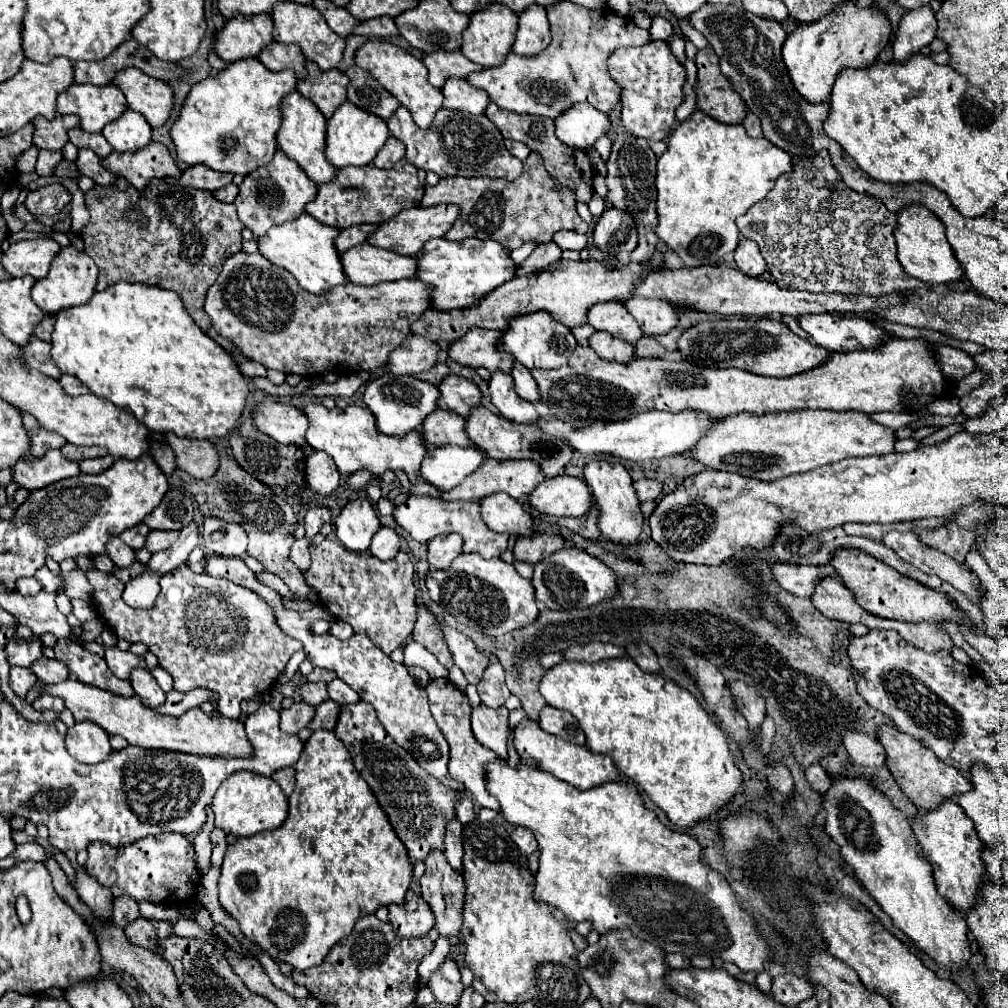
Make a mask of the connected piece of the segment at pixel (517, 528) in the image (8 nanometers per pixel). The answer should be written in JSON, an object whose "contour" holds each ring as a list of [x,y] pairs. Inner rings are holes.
{"contour":[[[492,494],[480,500],[480,512],[488,528],[504,534],[532,536],[536,534],[532,514],[508,494]]]}

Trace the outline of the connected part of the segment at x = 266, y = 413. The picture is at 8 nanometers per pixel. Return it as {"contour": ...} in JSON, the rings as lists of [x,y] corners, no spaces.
{"contour":[[[266,400],[254,408],[254,424],[260,432],[272,436],[280,444],[296,444],[302,448],[308,446],[304,434],[310,420],[300,408]]]}

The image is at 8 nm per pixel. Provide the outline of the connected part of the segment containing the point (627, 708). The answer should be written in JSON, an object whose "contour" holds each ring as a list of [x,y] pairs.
{"contour":[[[612,658],[594,664],[582,660],[562,660],[544,672],[540,680],[540,694],[548,706],[568,710],[586,734],[586,746],[592,752],[610,756],[620,772],[632,778],[676,826],[694,826],[696,822],[706,820],[742,786],[742,774],[728,750],[726,736],[710,720],[698,700],[672,680],[664,680],[660,674],[642,672],[632,658]]]}

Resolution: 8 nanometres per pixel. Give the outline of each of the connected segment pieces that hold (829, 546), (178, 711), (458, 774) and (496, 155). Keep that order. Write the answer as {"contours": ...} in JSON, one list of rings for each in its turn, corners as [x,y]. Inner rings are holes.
{"contours":[[[[784,524],[784,528],[780,528],[780,530],[778,530],[778,534],[776,534],[776,538],[774,538],[774,544],[772,544],[774,554],[776,554],[782,562],[788,562],[788,564],[828,564],[828,562],[832,560],[834,552],[838,552],[838,550],[842,550],[842,548],[862,550],[862,552],[866,552],[866,554],[870,554],[870,556],[874,556],[874,558],[882,560],[884,564],[892,566],[894,570],[902,572],[904,576],[908,576],[908,578],[912,578],[912,580],[916,580],[916,582],[920,582],[920,584],[926,584],[926,586],[930,586],[930,588],[934,588],[934,590],[946,592],[946,594],[948,594],[948,598],[950,598],[950,600],[954,600],[954,602],[956,602],[956,604],[958,604],[958,606],[960,606],[960,608],[968,614],[968,618],[970,618],[976,626],[984,622],[984,616],[982,616],[982,612],[980,612],[980,606],[972,604],[966,596],[962,596],[960,592],[956,592],[956,588],[952,588],[948,582],[940,580],[938,576],[926,574],[926,572],[918,570],[916,566],[912,566],[912,564],[904,562],[904,560],[902,560],[896,552],[892,552],[892,548],[884,546],[882,542],[872,542],[872,540],[864,540],[864,538],[854,538],[854,536],[848,536],[848,534],[844,534],[844,530],[842,530],[842,528],[832,528],[832,530],[828,530],[828,532],[808,532],[808,530],[802,530],[802,528],[798,528],[798,526],[794,526],[794,524]]],[[[194,688],[190,692],[172,690],[172,692],[166,694],[166,704],[162,708],[156,708],[156,710],[164,712],[164,714],[172,714],[172,716],[182,716],[190,708],[200,706],[202,702],[208,702],[208,700],[212,704],[216,704],[218,702],[218,694],[212,692],[212,690],[206,690],[206,688]]],[[[436,678],[432,680],[428,686],[426,686],[426,694],[428,694],[428,700],[430,700],[430,710],[432,710],[432,716],[438,724],[438,728],[442,730],[442,734],[446,736],[448,744],[450,744],[450,762],[448,762],[448,770],[450,770],[450,776],[460,782],[468,792],[472,792],[472,796],[476,798],[476,802],[480,806],[488,806],[496,812],[500,812],[494,796],[490,796],[486,792],[486,784],[484,784],[484,764],[486,762],[496,762],[498,756],[480,746],[472,734],[472,728],[470,728],[470,702],[468,702],[468,696],[458,690],[448,678]]],[[[402,106],[388,120],[388,130],[394,138],[406,144],[406,158],[410,164],[426,172],[436,172],[440,178],[488,176],[514,180],[522,174],[522,162],[504,148],[500,130],[486,116],[462,116],[460,112],[442,108],[436,114],[434,122],[426,130],[420,130],[412,120],[408,108]]]]}

